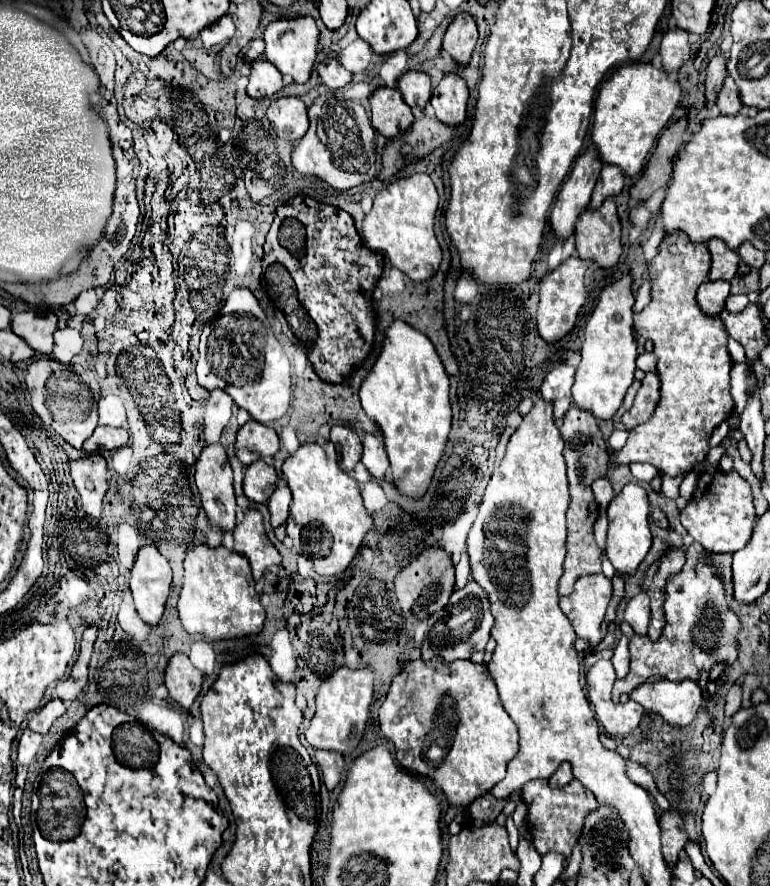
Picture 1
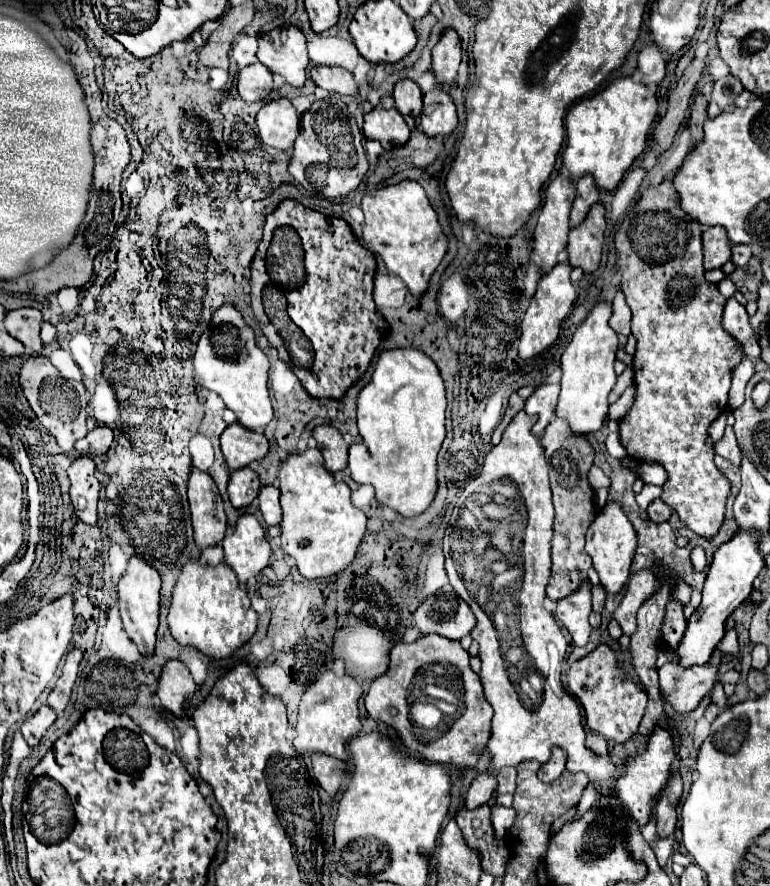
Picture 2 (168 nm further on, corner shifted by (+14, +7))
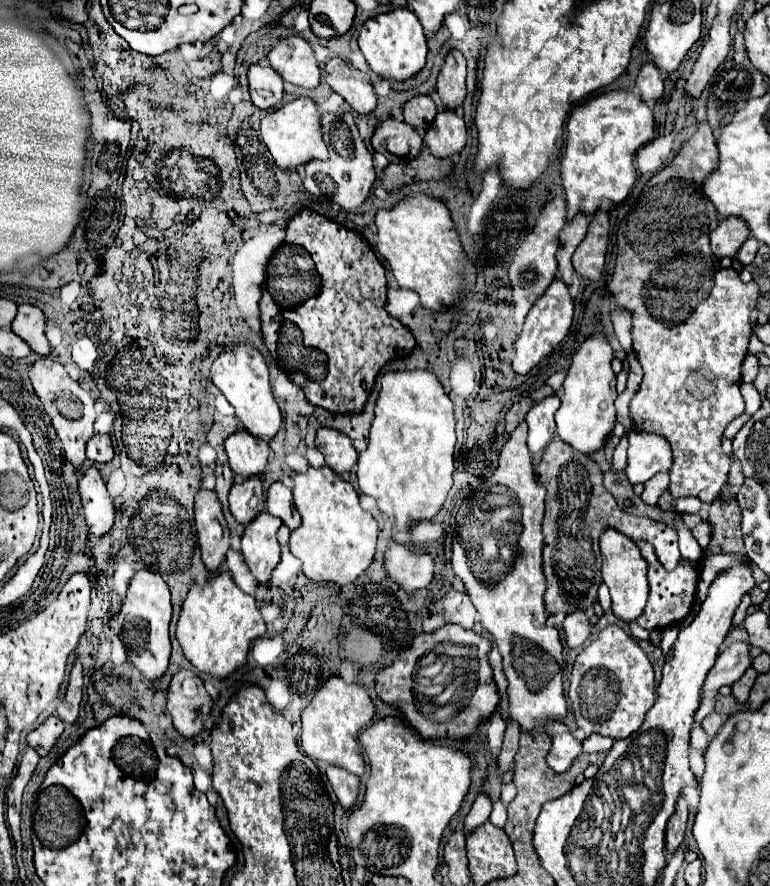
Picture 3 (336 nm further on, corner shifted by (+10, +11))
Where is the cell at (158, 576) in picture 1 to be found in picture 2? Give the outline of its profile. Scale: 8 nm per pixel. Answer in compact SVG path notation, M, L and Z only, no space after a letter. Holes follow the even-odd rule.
M133 555L129 559L127 573L119 581L119 609L121 619L127 635L137 643L137 649L141 655L153 655L155 649L155 631L159 625L159 589L161 589L161 577L153 565L149 565L145 559Z

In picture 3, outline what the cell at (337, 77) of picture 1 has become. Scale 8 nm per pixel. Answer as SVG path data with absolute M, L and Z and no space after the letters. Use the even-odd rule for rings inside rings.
M331 59L325 65L325 81L359 115L369 115L371 111L375 111L377 95L373 91L371 77L367 73L355 69L349 61Z

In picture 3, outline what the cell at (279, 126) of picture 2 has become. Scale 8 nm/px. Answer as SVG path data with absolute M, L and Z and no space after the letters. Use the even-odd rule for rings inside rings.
M297 97L283 107L271 111L261 119L261 139L281 171L297 171L313 159L327 159L327 145L323 143L321 113L309 97Z

